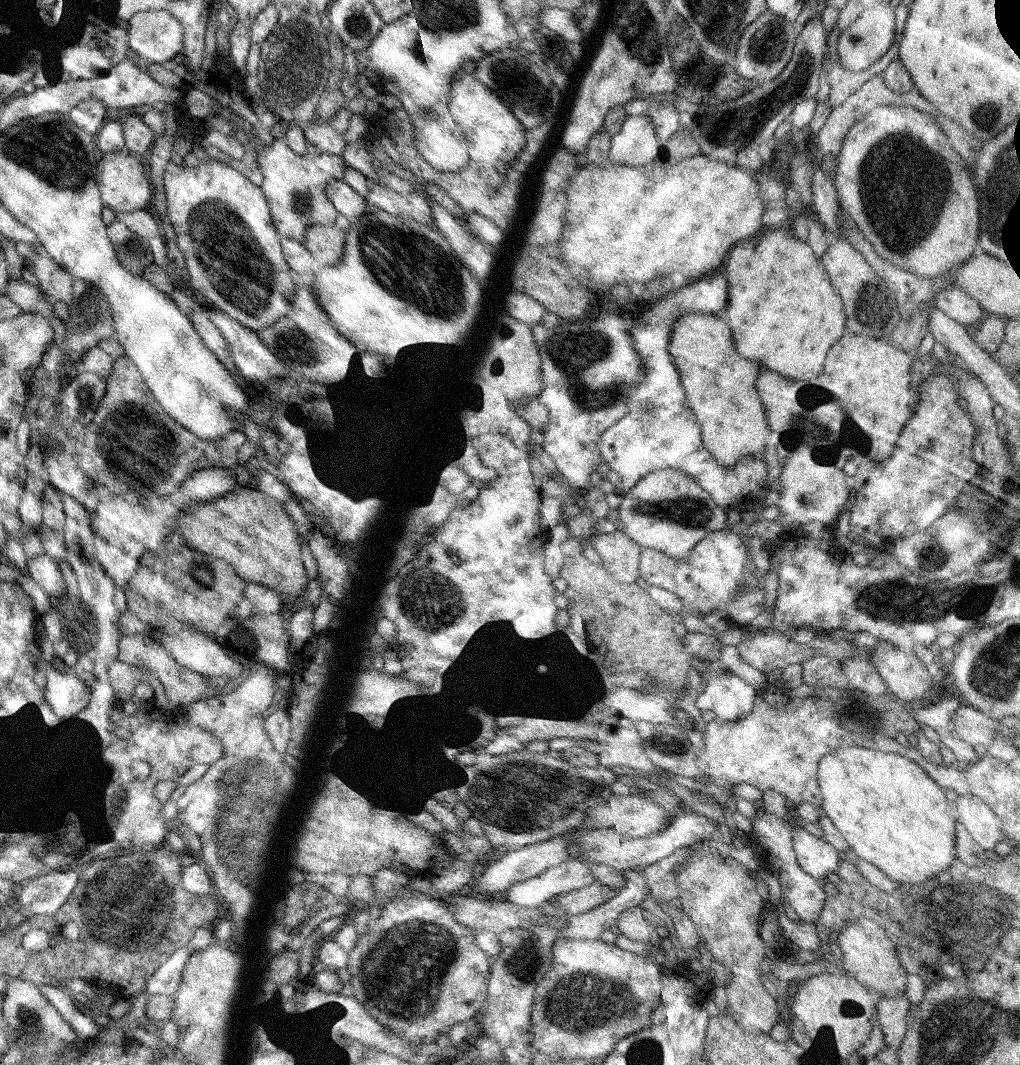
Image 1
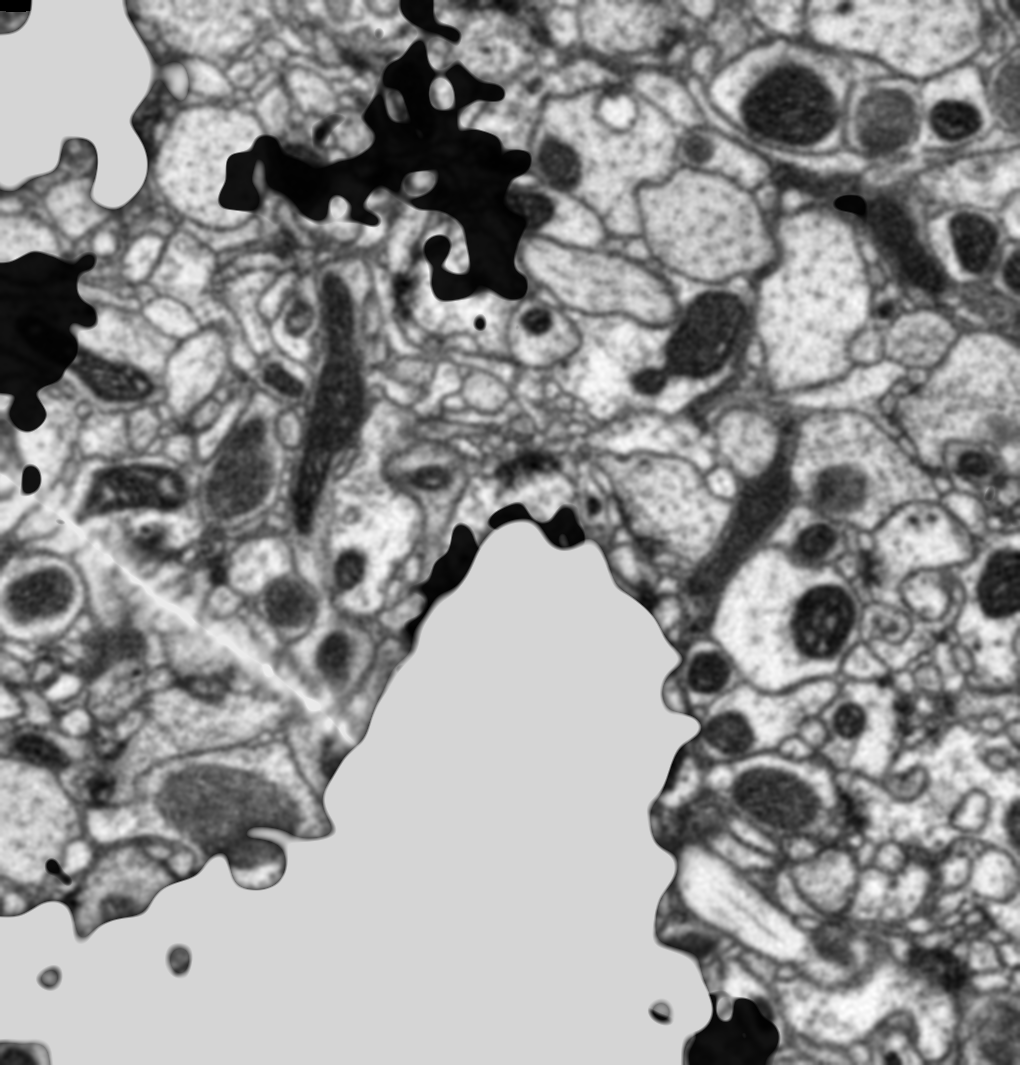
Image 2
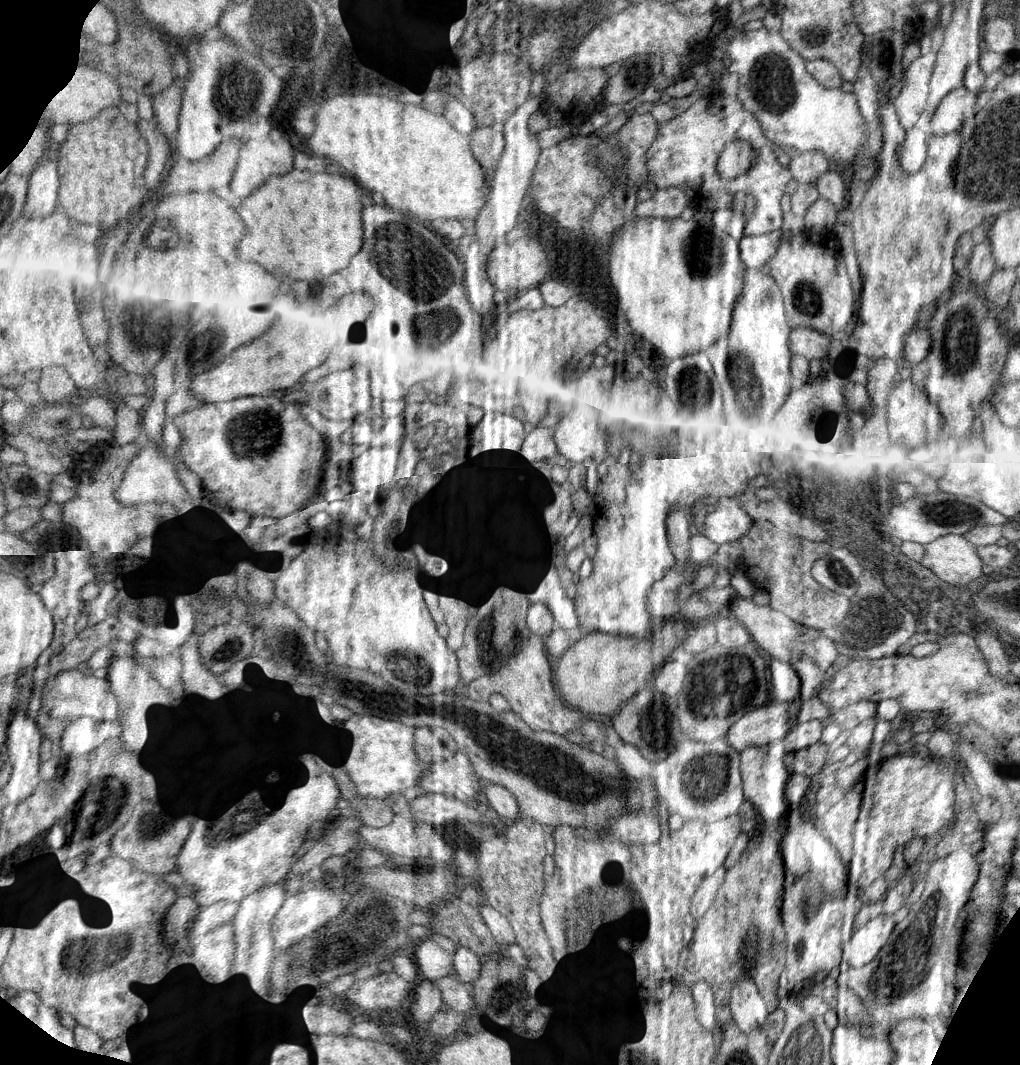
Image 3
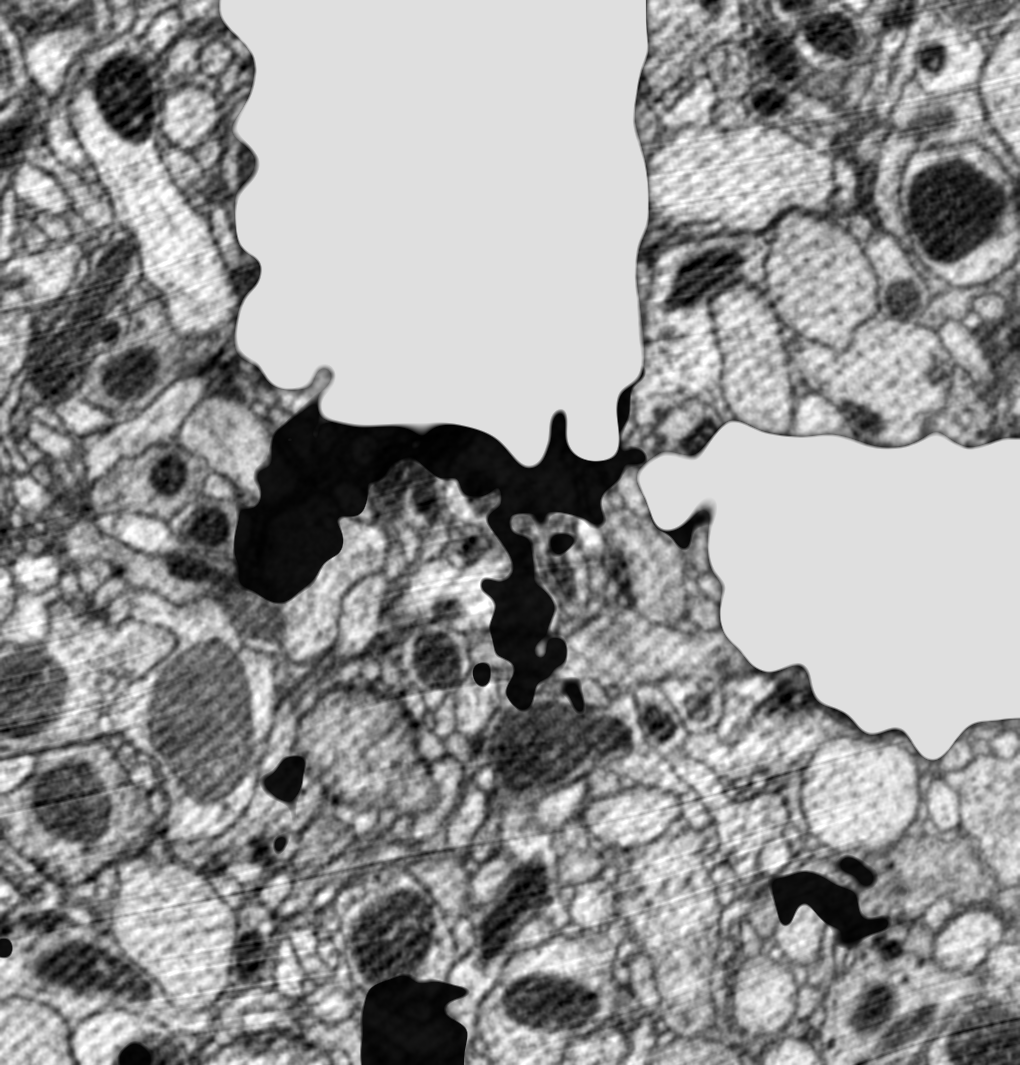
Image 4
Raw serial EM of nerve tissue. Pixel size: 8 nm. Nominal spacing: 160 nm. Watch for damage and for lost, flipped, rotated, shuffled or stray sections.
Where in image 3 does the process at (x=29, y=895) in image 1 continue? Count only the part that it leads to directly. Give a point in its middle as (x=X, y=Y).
(x=704, y=1006)

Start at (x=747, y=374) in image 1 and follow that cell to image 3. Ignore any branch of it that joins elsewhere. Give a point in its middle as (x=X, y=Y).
(x=304, y=337)

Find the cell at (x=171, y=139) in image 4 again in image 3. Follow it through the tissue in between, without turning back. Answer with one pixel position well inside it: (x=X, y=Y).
(x=912, y=417)

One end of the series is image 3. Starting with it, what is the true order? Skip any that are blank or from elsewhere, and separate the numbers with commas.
3, 2, 4, 1

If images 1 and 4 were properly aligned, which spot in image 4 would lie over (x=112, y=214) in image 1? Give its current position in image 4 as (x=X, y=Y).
(x=170, y=142)

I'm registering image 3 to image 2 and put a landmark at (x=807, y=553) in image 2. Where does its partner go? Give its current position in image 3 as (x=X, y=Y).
(x=639, y=246)

